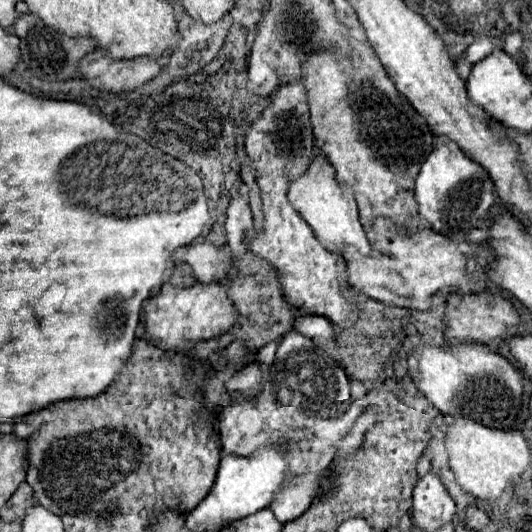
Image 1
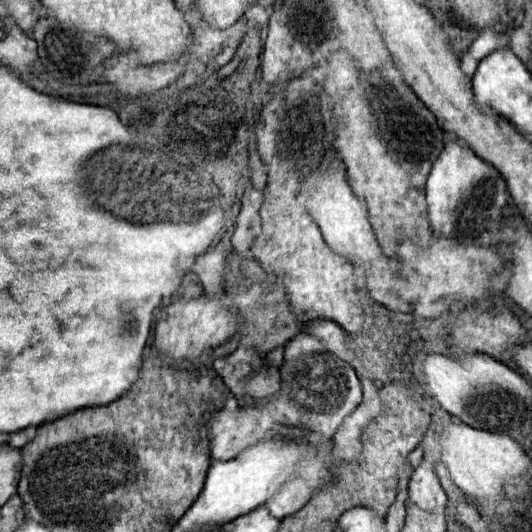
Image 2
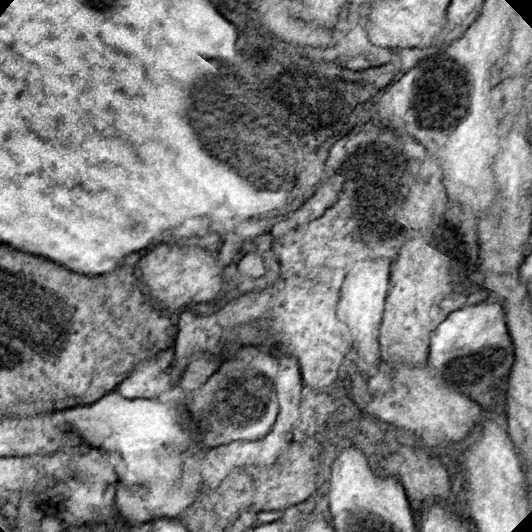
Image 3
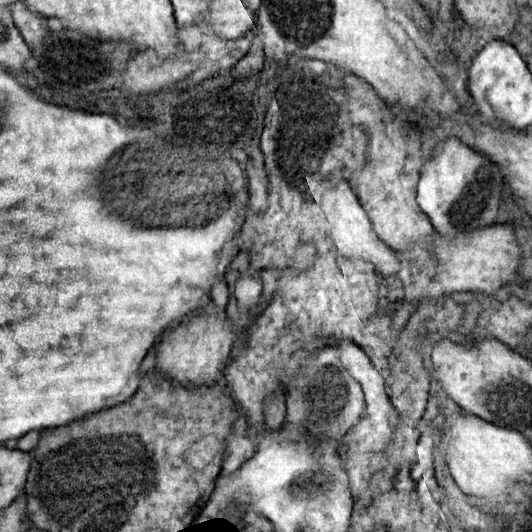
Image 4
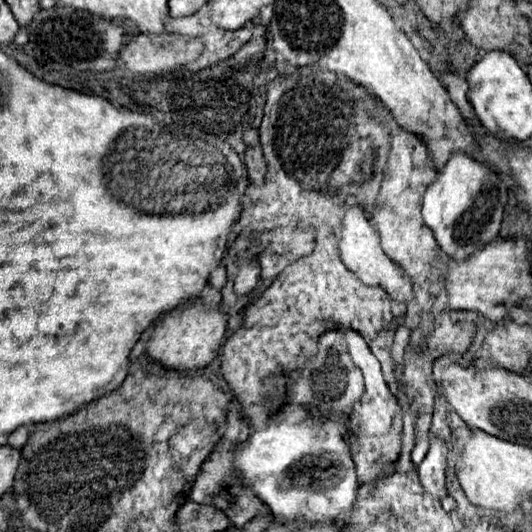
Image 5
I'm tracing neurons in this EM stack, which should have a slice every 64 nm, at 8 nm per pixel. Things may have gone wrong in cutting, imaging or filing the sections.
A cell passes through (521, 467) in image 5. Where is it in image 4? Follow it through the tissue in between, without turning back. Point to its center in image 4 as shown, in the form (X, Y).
(484, 460)

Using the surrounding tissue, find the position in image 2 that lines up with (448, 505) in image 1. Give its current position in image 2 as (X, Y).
(440, 499)

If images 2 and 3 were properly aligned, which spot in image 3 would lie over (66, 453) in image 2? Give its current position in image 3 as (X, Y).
(8, 282)

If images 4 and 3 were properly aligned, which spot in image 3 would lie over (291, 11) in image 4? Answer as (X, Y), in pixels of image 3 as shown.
(433, 92)

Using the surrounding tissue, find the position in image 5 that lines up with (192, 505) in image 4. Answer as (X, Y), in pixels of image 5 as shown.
(177, 491)

